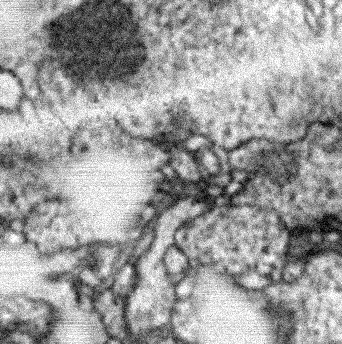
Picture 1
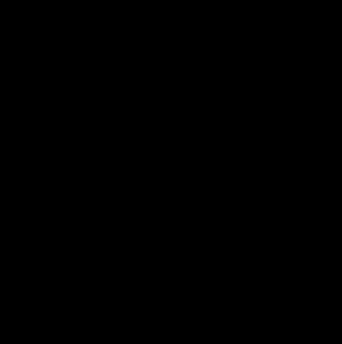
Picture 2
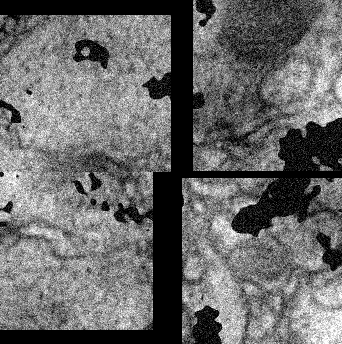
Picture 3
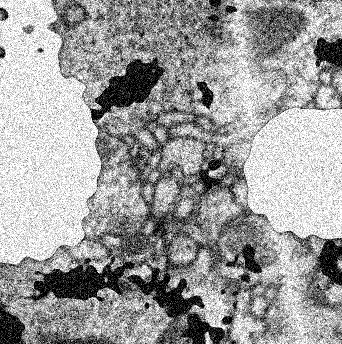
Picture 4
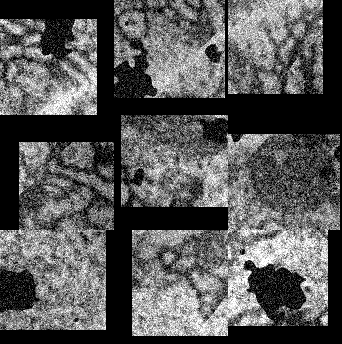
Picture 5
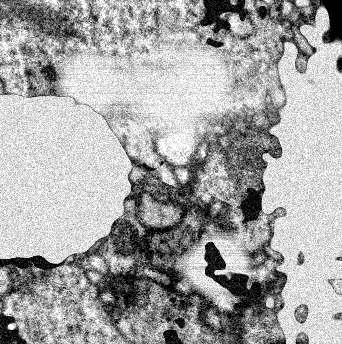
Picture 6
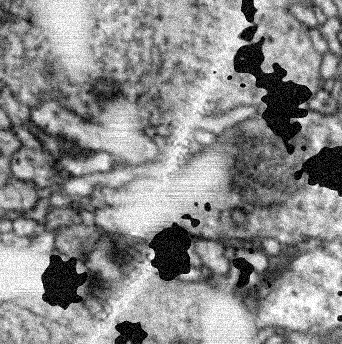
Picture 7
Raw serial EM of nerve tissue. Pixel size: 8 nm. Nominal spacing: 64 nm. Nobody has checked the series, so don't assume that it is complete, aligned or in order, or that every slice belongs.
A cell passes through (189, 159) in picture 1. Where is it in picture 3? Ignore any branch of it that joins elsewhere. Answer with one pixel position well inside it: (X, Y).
(148, 177)

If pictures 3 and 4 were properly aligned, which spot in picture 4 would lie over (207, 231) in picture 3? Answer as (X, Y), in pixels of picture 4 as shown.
(196, 215)

